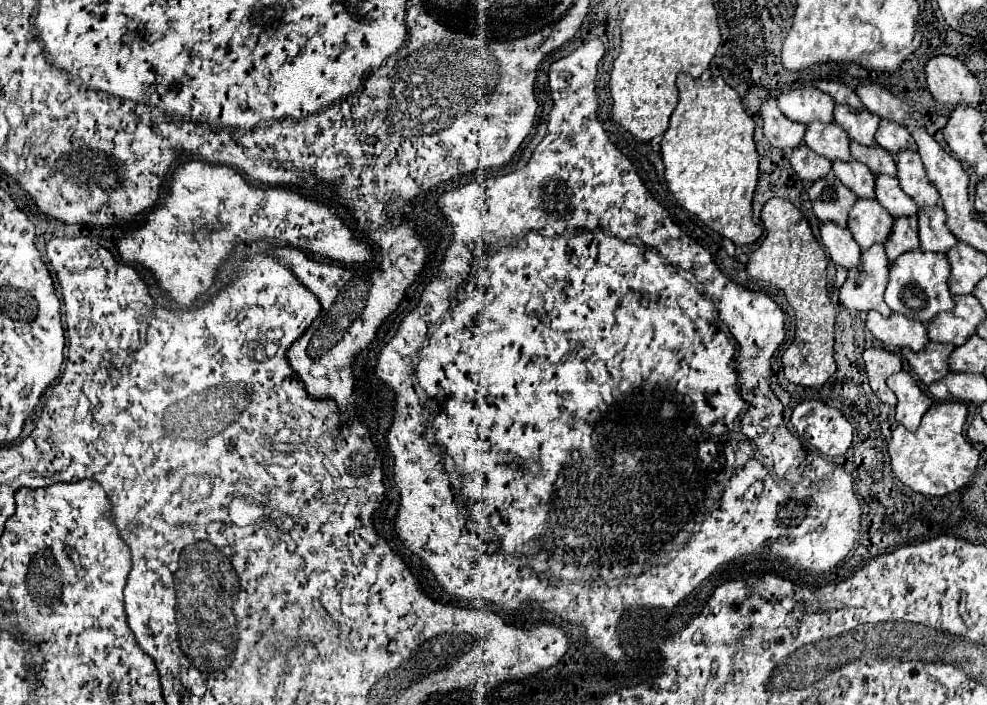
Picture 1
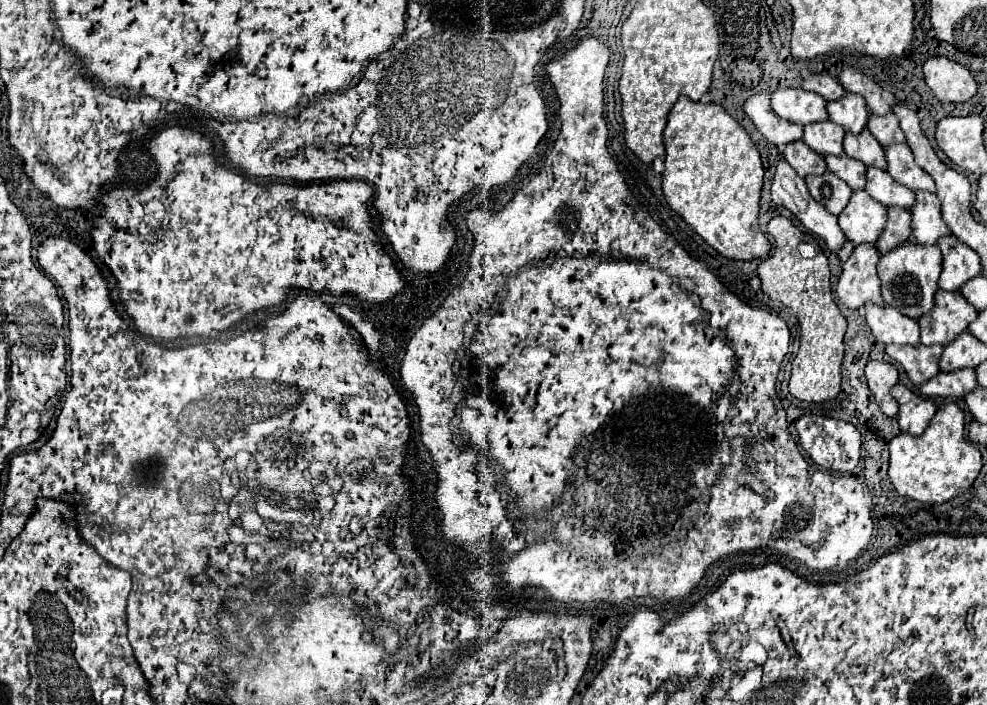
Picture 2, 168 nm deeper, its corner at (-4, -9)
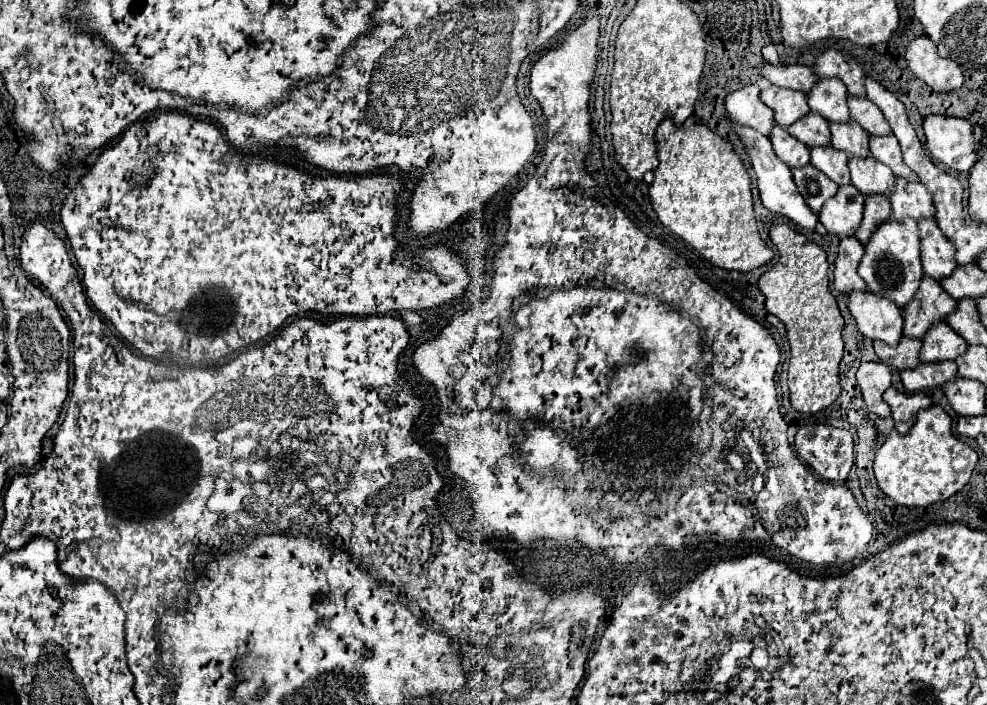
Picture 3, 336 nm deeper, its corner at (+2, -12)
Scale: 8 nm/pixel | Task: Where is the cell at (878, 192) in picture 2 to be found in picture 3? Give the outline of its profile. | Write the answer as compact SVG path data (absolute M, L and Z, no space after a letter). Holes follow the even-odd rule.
M851 157L849 171L851 171L851 185L855 185L863 195L869 193L887 195L893 189L895 183L893 171L875 157L867 157L867 159Z

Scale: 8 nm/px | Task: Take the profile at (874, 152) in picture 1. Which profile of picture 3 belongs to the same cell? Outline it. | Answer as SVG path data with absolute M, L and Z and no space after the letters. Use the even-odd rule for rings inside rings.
M849 119L847 123L829 123L831 145L835 149L847 151L853 157L869 155L869 133L859 127L857 121Z

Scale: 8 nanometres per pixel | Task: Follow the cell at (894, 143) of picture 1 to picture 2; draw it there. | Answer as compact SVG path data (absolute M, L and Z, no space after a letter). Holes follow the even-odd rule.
M891 114L891 116L871 116L869 132L879 140L881 146L905 144L905 134L903 134L895 114Z

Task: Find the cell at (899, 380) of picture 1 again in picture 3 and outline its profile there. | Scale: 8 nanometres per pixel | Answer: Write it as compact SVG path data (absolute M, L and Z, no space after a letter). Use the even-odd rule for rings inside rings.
M889 387L883 393L883 399L891 407L891 417L895 421L895 429L903 435L913 427L917 411L931 405L931 397L927 393L901 393L895 387Z

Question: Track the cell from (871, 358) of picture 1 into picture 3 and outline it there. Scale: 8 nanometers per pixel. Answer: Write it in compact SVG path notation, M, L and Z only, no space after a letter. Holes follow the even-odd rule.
M861 363L857 371L857 383L869 411L879 417L891 417L889 405L881 399L885 389L891 387L891 369L885 363Z

